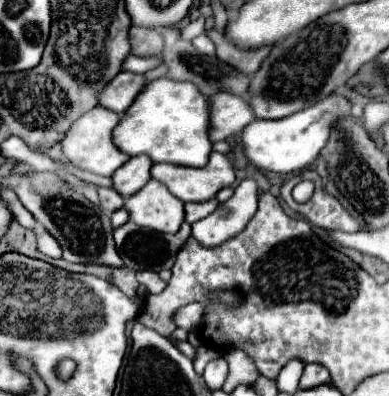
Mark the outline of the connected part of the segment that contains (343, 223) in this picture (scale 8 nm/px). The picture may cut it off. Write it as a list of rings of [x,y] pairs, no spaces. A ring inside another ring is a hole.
[[[305,169],[305,171],[297,173],[297,181],[287,179],[287,181],[281,185],[279,195],[285,199],[285,203],[287,203],[293,211],[305,215],[311,225],[329,225],[329,229],[341,229],[341,231],[351,231],[351,233],[363,229],[363,225],[359,225],[359,221],[339,203],[339,199],[333,197],[331,193],[327,193],[327,191],[323,189],[323,183],[321,183],[321,177],[317,175],[317,171]],[[303,179],[311,179],[311,181],[315,183],[315,193],[313,193],[313,197],[311,197],[307,203],[299,205],[299,203],[293,201],[291,189],[293,189],[299,181],[303,181]]]

